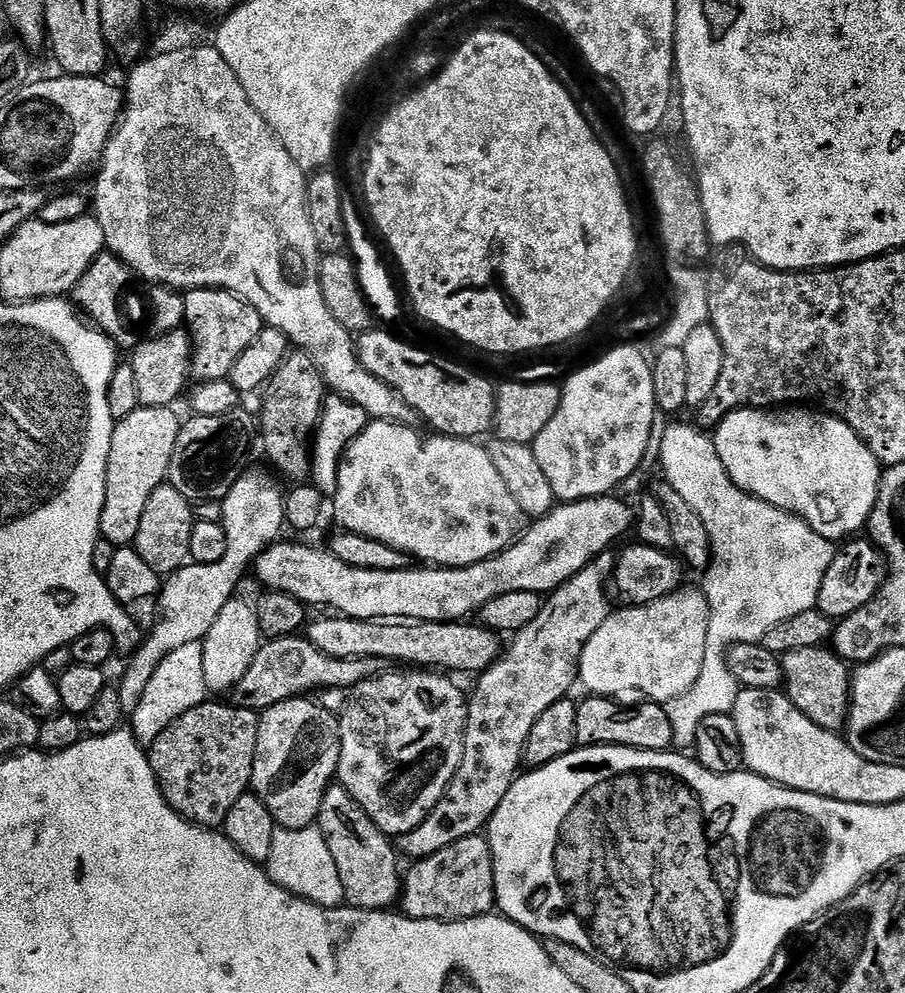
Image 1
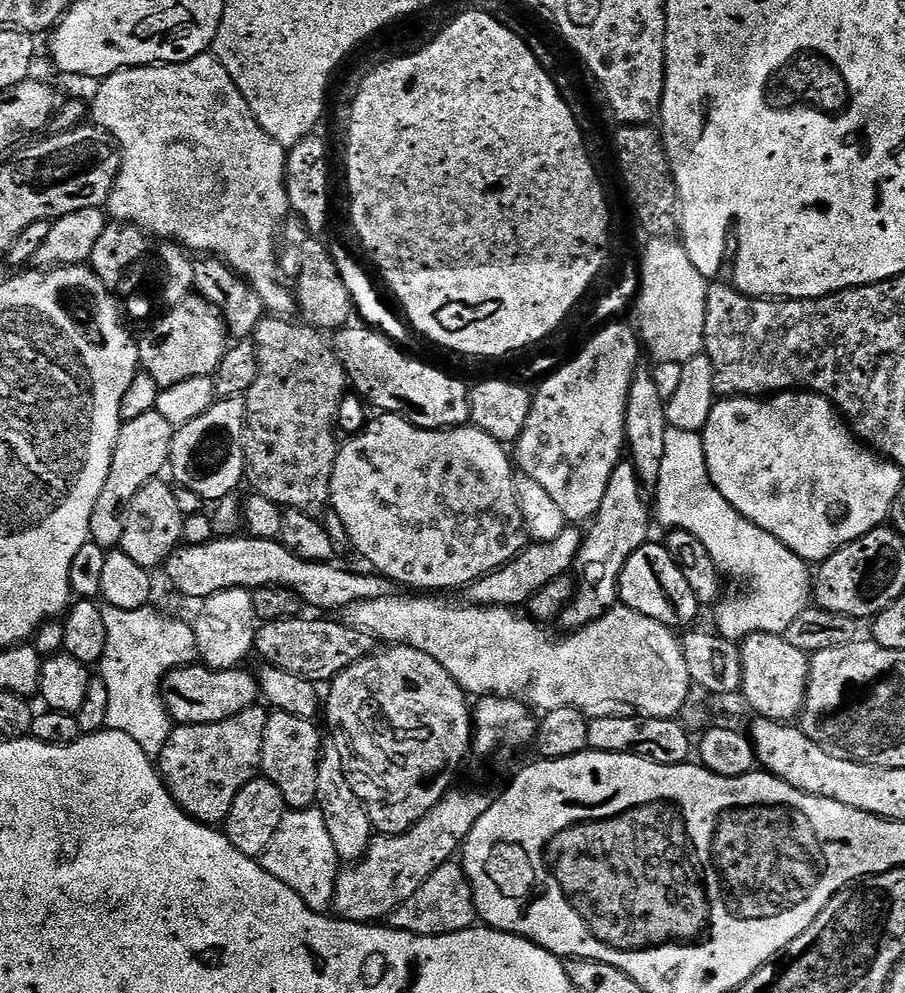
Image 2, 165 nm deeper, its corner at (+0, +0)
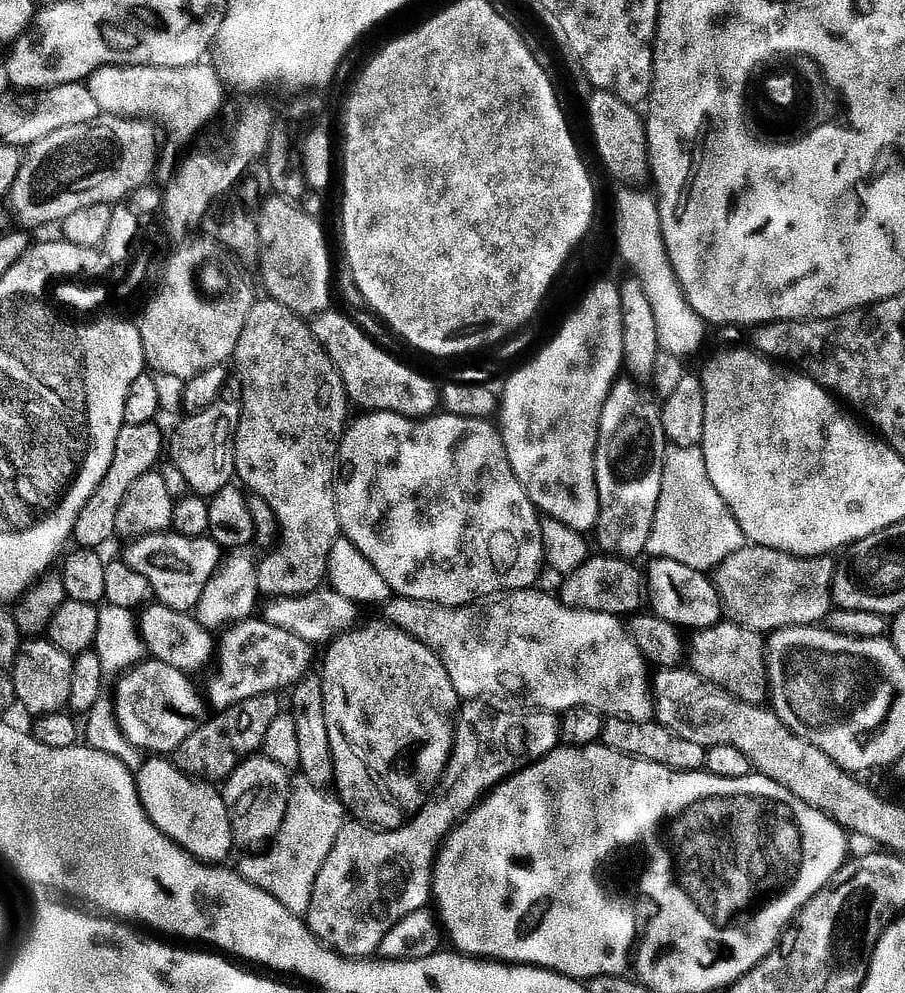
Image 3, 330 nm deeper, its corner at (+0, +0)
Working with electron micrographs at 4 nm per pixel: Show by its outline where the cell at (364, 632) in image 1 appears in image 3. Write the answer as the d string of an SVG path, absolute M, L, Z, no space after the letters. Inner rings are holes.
M253 618L231 625L221 636L218 640L220 669L217 670L216 677L212 680L212 689L208 692L213 709L223 710L244 702L246 698L261 696L267 692L279 693L280 688L291 689L292 685L309 675L313 645L282 626L276 626L263 618Z

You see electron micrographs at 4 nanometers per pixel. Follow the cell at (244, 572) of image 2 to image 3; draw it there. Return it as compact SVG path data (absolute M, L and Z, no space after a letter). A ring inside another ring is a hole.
M175 531L160 532L157 536L143 536L127 545L124 559L150 581L155 599L176 611L191 613L206 590L206 582L219 568L222 559L221 545L203 536L181 536Z

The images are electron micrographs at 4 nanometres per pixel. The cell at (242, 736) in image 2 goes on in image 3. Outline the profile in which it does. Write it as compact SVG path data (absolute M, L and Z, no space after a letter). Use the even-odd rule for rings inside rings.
M267 692L217 711L213 720L208 720L205 724L203 721L190 734L190 738L186 738L186 742L174 749L174 763L183 772L205 782L227 780L244 760L257 755L263 749L270 722L274 722L274 718L281 714L280 698L277 693Z

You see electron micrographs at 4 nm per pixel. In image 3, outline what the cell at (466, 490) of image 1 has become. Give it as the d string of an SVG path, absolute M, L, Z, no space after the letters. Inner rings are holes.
M368 412L361 420L353 419L347 425L338 457L338 479L336 482L336 509L340 515L343 535L352 541L374 564L378 573L388 583L397 597L405 600L426 600L433 604L445 604L456 608L479 598L491 598L517 588L531 588L540 576L540 567L545 567L541 513L526 494L518 474L510 466L510 458L504 449L504 437L488 420L475 420L470 416L433 414L427 418L409 418L397 412Z

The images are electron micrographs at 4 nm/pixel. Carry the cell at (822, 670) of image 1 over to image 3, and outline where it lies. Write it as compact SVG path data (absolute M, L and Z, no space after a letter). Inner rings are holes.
M721 622L697 631L690 640L690 668L704 680L711 680L747 704L763 705L770 696L766 640L753 628L735 622Z

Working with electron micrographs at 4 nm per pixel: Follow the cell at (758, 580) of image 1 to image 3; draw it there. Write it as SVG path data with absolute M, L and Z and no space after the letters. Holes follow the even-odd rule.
M669 447L664 459L662 494L658 498L658 510L647 553L654 558L674 558L676 562L691 568L712 570L731 552L738 551L745 544L743 530L706 474L703 447Z

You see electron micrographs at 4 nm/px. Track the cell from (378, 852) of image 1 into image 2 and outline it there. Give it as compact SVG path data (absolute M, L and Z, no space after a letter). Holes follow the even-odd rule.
M334 742L325 743L322 748L316 804L326 822L326 830L330 830L330 838L334 842L334 850L340 861L355 862L364 857L368 852L369 844L374 839L374 829L366 814L366 806L358 798L358 794L354 794L354 786L350 786L350 778L346 778L340 747Z

